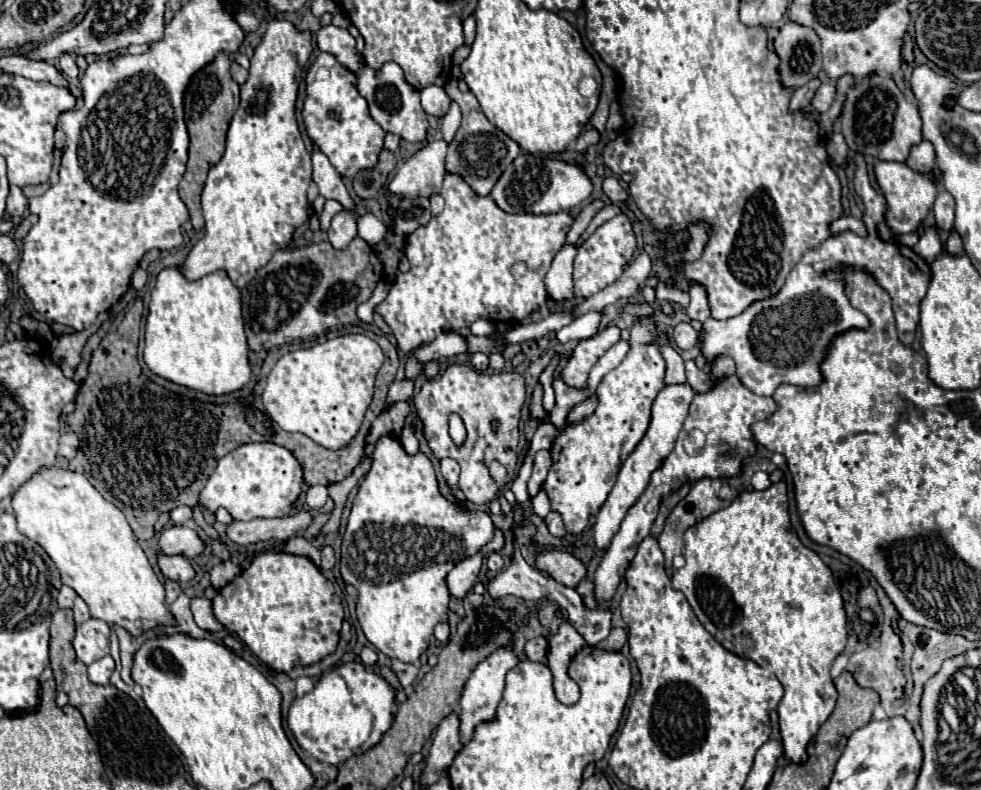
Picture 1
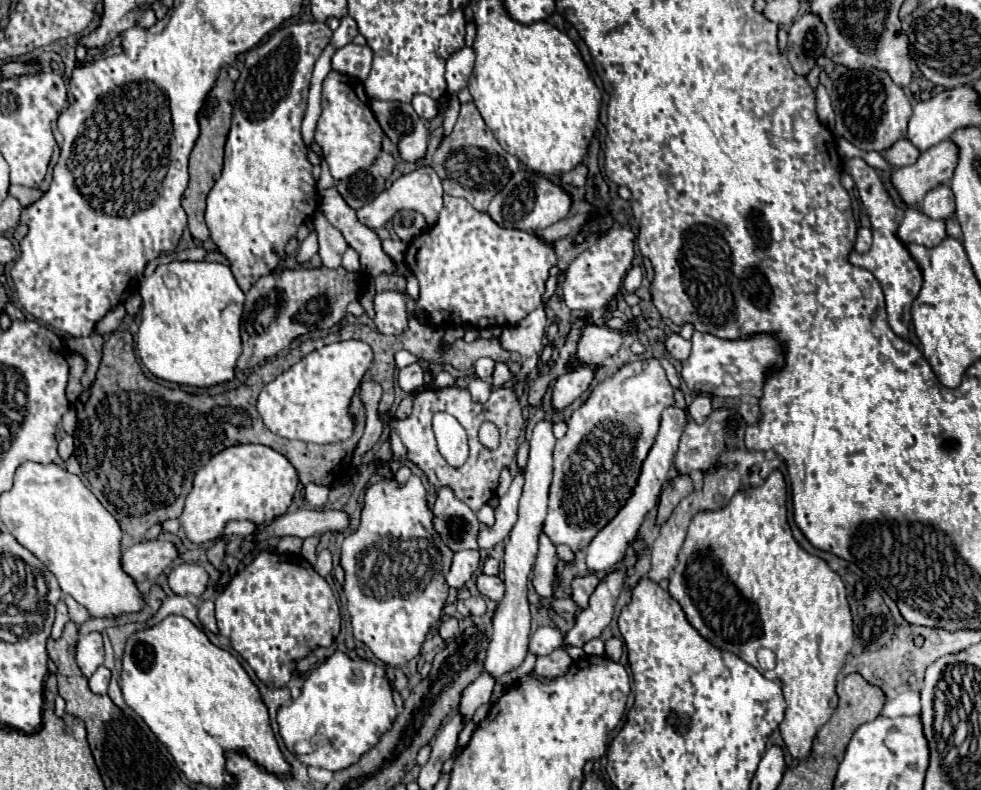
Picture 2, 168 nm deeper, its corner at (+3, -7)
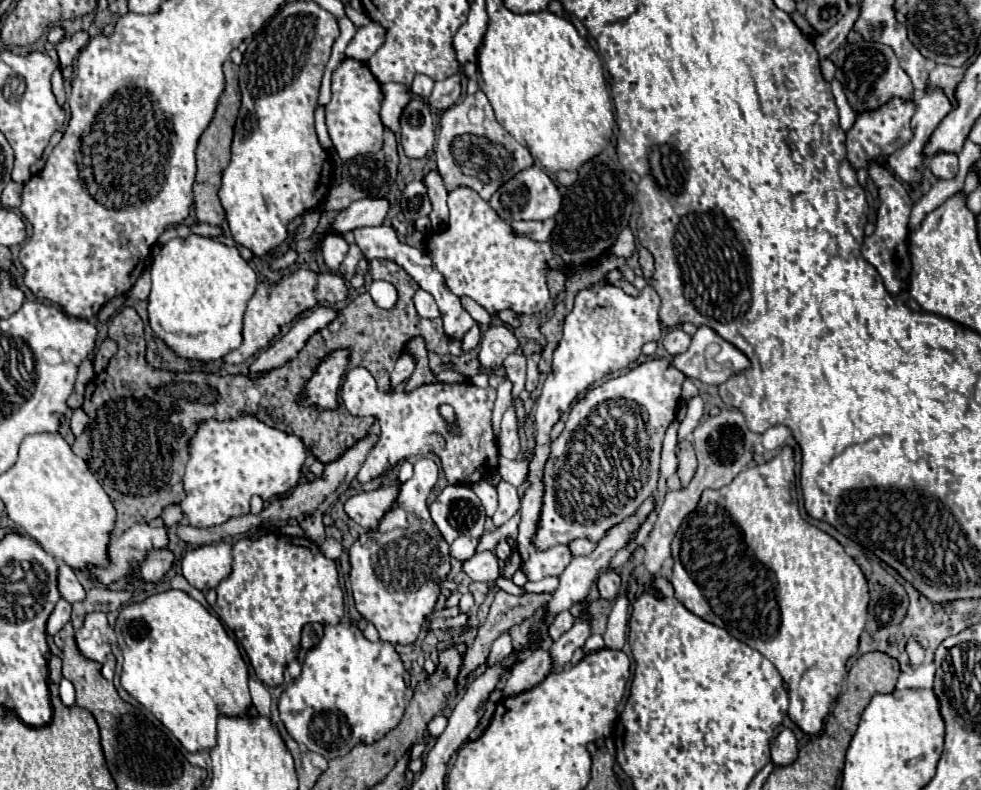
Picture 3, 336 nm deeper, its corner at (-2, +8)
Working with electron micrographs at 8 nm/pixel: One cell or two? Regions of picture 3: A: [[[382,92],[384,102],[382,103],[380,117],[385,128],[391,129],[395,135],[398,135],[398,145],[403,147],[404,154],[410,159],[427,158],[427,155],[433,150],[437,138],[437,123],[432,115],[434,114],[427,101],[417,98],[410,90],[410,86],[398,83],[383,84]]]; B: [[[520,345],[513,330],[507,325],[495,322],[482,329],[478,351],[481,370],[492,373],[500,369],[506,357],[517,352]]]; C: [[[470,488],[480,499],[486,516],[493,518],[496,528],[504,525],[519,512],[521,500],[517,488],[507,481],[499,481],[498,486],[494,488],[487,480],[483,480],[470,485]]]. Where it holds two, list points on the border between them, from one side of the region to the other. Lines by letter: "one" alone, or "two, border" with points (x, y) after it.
A: two, border (415, 97), (409, 101), (401, 112), (399, 135)
B: one
C: two, border (495, 487), (497, 506), (493, 517)

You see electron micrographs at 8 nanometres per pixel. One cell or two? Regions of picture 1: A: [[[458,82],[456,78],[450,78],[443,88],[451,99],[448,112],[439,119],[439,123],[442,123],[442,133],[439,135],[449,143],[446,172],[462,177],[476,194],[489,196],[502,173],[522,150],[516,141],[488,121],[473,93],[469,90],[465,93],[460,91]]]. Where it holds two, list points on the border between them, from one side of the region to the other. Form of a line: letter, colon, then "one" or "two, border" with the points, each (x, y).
A: two, border (451, 100), (459, 107), (461, 119), (449, 144)

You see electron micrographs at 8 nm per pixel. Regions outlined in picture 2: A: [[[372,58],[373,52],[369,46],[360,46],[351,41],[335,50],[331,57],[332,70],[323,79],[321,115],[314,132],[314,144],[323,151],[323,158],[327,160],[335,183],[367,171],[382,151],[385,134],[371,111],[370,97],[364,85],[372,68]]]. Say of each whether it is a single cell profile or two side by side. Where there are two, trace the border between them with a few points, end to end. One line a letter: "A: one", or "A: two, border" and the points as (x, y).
A: two, border (332, 69), (348, 75), (363, 81)

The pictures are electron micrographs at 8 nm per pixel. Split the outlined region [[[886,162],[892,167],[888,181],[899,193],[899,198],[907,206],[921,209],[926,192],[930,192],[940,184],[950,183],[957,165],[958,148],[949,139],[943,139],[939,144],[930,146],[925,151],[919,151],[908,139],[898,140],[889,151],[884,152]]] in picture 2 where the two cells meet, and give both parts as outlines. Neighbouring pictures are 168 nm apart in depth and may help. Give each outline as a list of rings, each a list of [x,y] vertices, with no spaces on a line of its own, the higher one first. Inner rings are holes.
[[[904,139],[898,140],[889,148],[889,151],[885,151],[884,158],[894,170],[915,164],[921,154],[922,151],[919,151],[919,148],[916,148],[908,139]]]
[[[949,139],[922,151],[915,164],[903,166],[889,172],[888,181],[899,193],[907,206],[921,209],[926,192],[940,184],[950,183],[957,165],[958,148]]]

